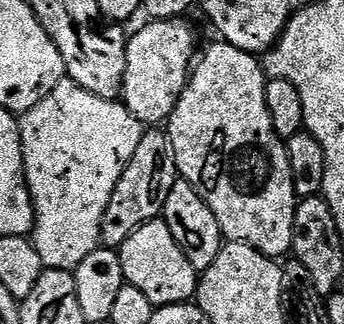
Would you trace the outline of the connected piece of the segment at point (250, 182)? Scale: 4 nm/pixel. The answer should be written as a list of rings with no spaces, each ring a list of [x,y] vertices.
[[[223,41],[215,42],[205,51],[203,48],[198,62],[191,68],[188,84],[172,111],[172,118],[166,123],[166,133],[174,145],[176,169],[179,178],[194,185],[198,197],[210,205],[210,213],[218,217],[220,233],[225,240],[245,243],[269,259],[279,260],[280,255],[288,255],[292,251],[298,200],[294,177],[290,173],[288,148],[285,140],[278,137],[274,121],[270,121],[270,109],[266,109],[269,78],[257,56]]]

